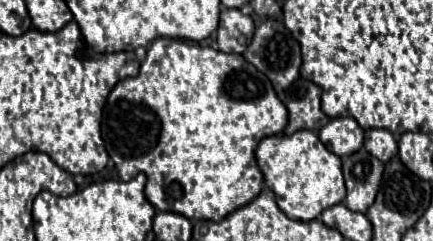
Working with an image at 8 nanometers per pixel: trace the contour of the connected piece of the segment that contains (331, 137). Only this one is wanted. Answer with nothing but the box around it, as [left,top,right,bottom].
[319,117,363,157]

